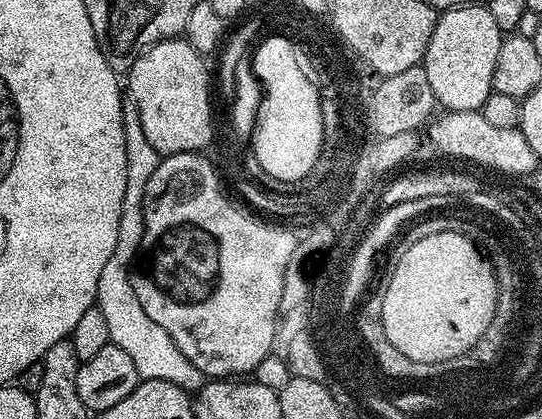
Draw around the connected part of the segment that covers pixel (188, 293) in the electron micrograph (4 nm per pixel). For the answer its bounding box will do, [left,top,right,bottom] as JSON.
[132,151,296,381]

